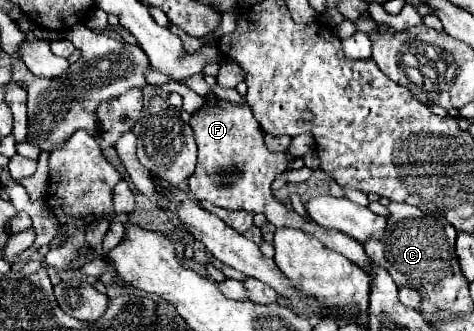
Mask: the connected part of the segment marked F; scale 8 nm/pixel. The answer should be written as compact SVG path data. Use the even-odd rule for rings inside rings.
M209 99L201 109L197 109L191 115L189 121L195 141L197 141L197 169L189 177L189 189L197 201L211 201L217 207L223 209L243 209L251 213L263 213L267 221L275 227L295 227L301 229L313 237L317 237L325 247L345 255L349 261L357 263L361 269L365 269L369 275L371 261L365 255L363 245L359 245L355 239L317 225L315 221L297 215L295 211L285 209L285 205L273 197L271 183L279 173L283 173L289 165L285 153L271 153L263 143L263 131L259 123L255 121L251 109L243 101L243 105L235 105L231 101L223 99Z

